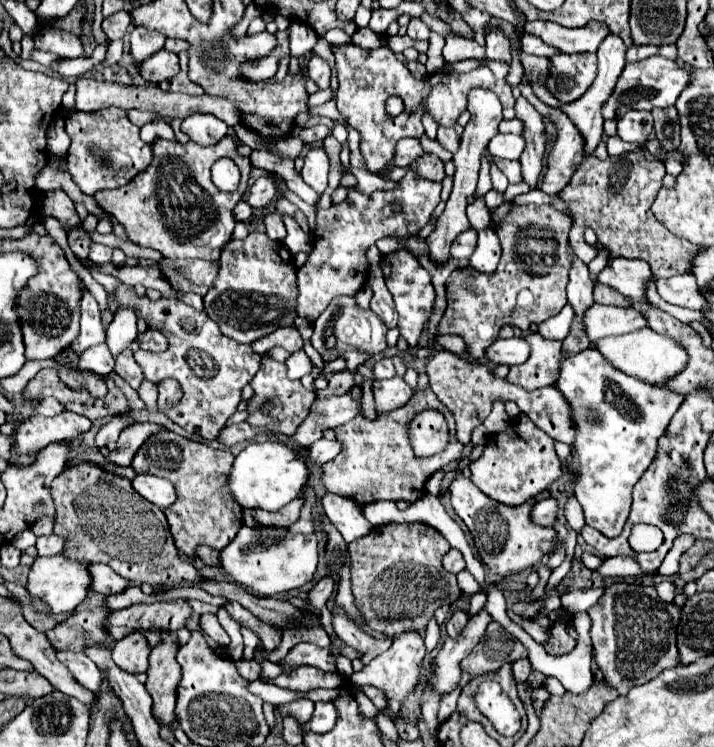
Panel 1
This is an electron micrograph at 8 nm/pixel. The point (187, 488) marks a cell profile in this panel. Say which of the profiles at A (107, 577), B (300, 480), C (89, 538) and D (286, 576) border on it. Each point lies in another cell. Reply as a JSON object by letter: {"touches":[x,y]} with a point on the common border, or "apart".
{"A":"apart","B":{"touches":[227,486]},"C":{"touches":[173,538]},"D":{"touches":[231,540]}}

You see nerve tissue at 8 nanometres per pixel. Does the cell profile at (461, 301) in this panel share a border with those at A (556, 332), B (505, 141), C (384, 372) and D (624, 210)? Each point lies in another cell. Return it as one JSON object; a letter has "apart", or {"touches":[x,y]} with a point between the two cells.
{"A":{"touches":[554,315]},"B":"apart","C":"apart","D":{"touches":[569,231]}}

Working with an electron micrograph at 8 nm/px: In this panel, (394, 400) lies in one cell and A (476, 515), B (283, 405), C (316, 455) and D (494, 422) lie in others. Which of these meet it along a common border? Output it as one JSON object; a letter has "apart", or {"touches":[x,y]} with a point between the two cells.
{"A":"apart","B":"apart","C":"apart","D":"apart"}

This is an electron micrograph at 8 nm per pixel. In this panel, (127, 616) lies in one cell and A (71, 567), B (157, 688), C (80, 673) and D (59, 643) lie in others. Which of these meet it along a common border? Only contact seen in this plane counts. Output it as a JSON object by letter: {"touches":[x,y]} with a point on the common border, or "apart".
{"A":"apart","B":{"touches":[168,630]},"C":"apart","D":{"touches":[106,630]}}

